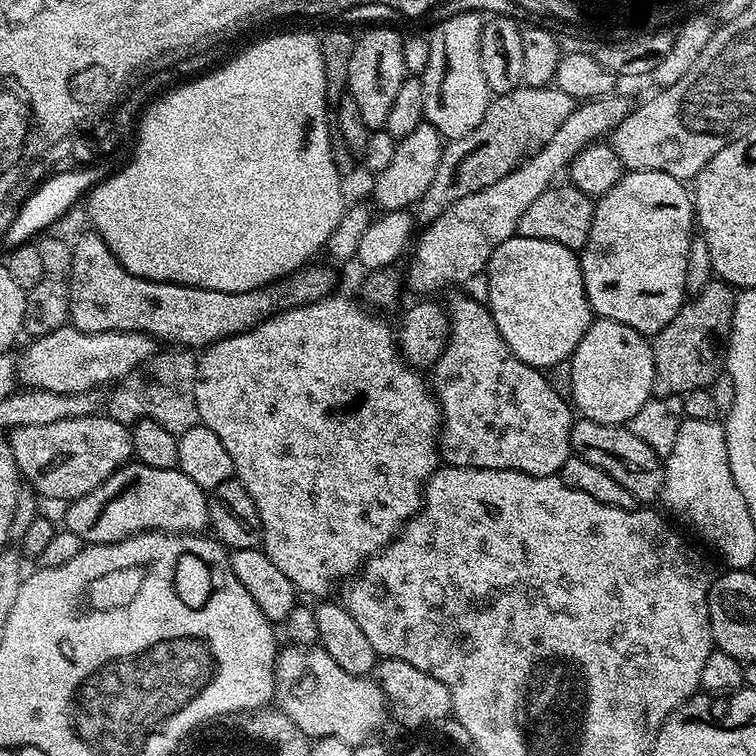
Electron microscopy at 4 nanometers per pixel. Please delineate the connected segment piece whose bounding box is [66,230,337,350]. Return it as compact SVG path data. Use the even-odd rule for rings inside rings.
M87 230L72 244L74 262L70 266L67 278L68 293L70 294L70 314L68 315L71 327L83 332L141 332L152 336L157 342L168 346L179 346L184 350L203 350L210 344L237 336L256 328L277 312L282 312L298 306L313 304L331 296L337 291L336 272L324 264L309 263L303 268L296 269L291 276L268 284L265 288L255 288L245 292L223 292L222 290L206 290L185 284L171 284L138 278L118 262L118 258L106 246L104 239L95 230Z

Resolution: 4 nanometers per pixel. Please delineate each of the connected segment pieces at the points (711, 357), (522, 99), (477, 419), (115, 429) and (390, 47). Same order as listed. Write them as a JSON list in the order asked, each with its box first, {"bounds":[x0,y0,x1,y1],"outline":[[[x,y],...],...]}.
[{"bounds":[651,278,736,397],"outline":[[[713,278],[698,295],[685,299],[678,314],[670,318],[661,332],[651,337],[654,358],[652,390],[655,395],[683,397],[690,390],[713,387],[712,383],[722,376],[726,368],[736,297],[732,285]]]},{"bounds":[414,86,573,226],"outline":[[[521,86],[504,96],[489,99],[482,122],[478,122],[470,134],[445,143],[434,179],[430,181],[426,194],[422,194],[420,201],[414,205],[415,223],[423,226],[434,222],[434,218],[454,206],[454,202],[486,190],[486,186],[494,186],[494,182],[506,178],[506,174],[514,171],[517,164],[529,155],[537,141],[551,138],[554,130],[558,130],[558,126],[570,118],[573,107],[572,96],[555,86]]]},{"bounds":[430,296,574,476],"outline":[[[456,296],[452,300],[450,307],[450,327],[448,330],[448,346],[444,353],[436,359],[435,364],[430,369],[430,387],[435,395],[437,404],[440,405],[440,415],[442,417],[442,431],[438,441],[440,459],[450,468],[481,468],[482,470],[514,470],[515,472],[525,472],[531,476],[554,476],[559,473],[569,456],[573,455],[570,434],[574,423],[574,408],[567,399],[564,400],[556,393],[556,388],[547,380],[545,373],[538,368],[532,368],[526,362],[522,362],[506,346],[502,334],[492,317],[487,303],[475,300],[472,296]]]},{"bounds":[7,414,133,502],"outline":[[[93,414],[82,417],[67,417],[65,420],[51,422],[50,425],[13,428],[7,433],[8,445],[14,454],[16,469],[21,477],[34,489],[37,497],[48,500],[71,502],[90,494],[106,478],[110,478],[133,459],[132,434],[129,425],[119,424],[107,414]]]},{"bounds":[347,26,406,130],"outline":[[[372,26],[368,33],[357,39],[354,46],[354,58],[350,58],[348,67],[347,95],[358,102],[358,111],[362,114],[362,122],[370,130],[384,128],[386,118],[390,118],[390,106],[394,106],[394,97],[402,86],[406,75],[402,62],[403,35],[399,36],[392,26]]]}]

